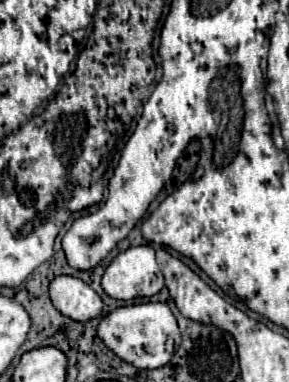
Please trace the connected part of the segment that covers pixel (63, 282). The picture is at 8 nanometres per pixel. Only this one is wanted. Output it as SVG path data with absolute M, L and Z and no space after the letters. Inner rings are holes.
M58 275L50 283L52 305L66 317L86 323L100 315L102 299L98 293L78 277Z

